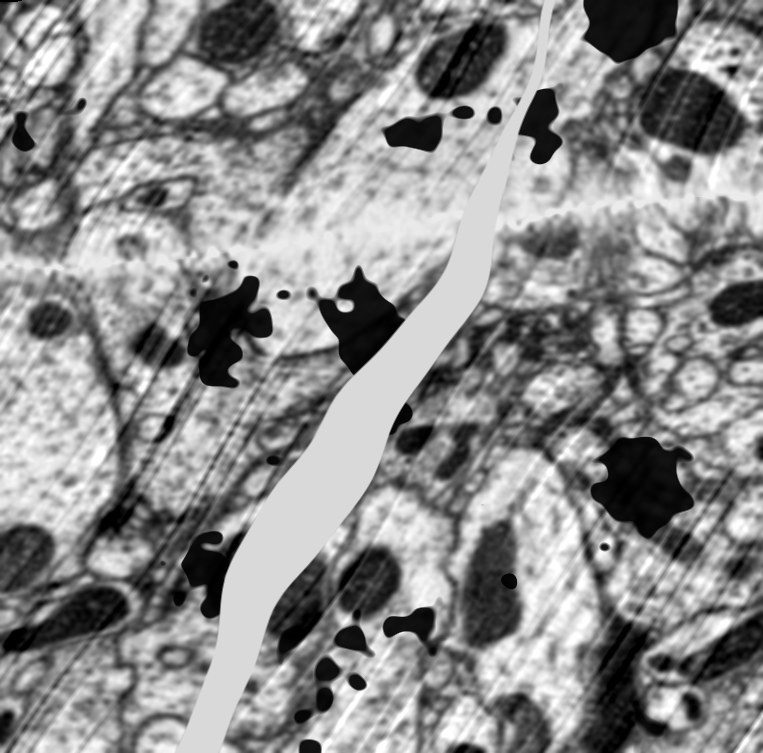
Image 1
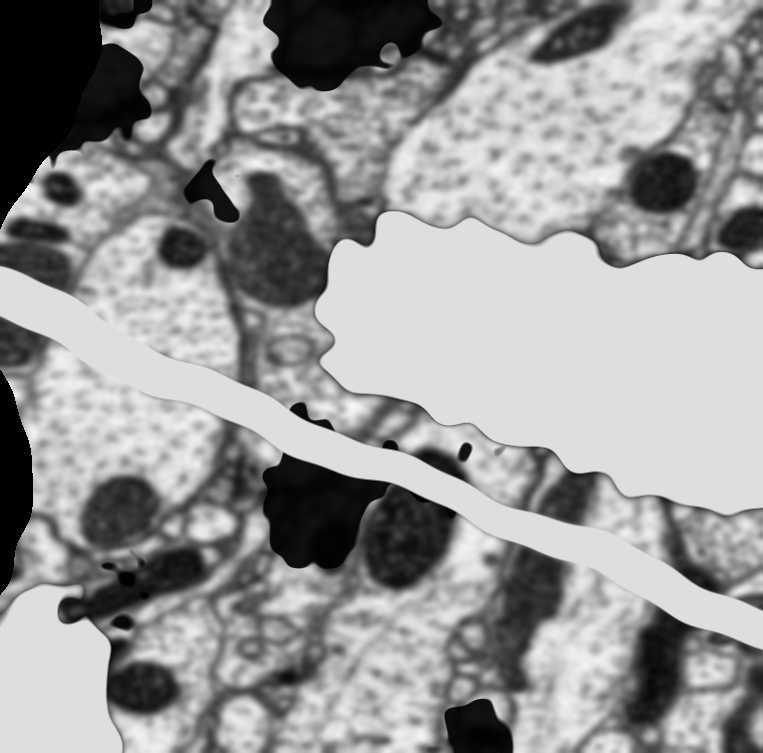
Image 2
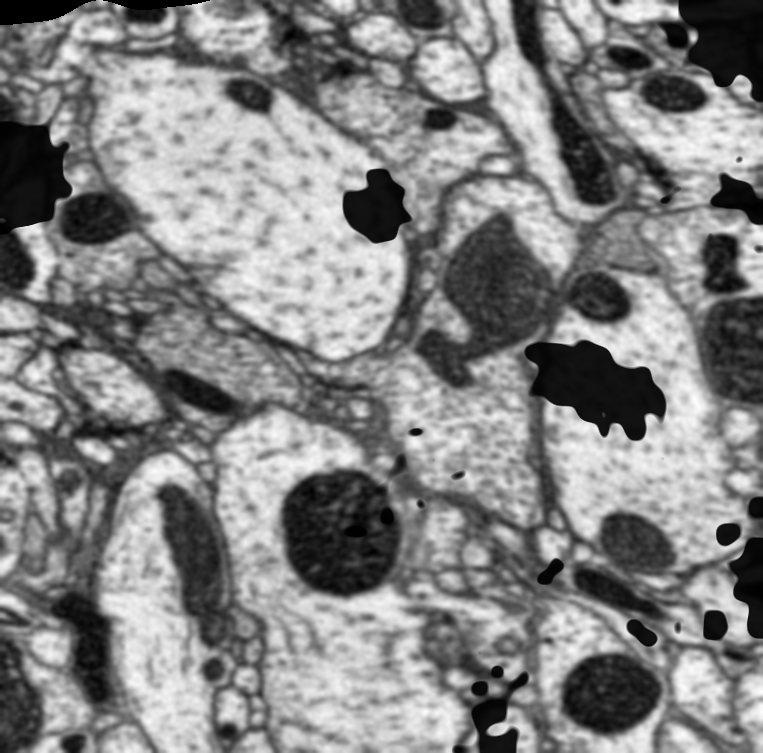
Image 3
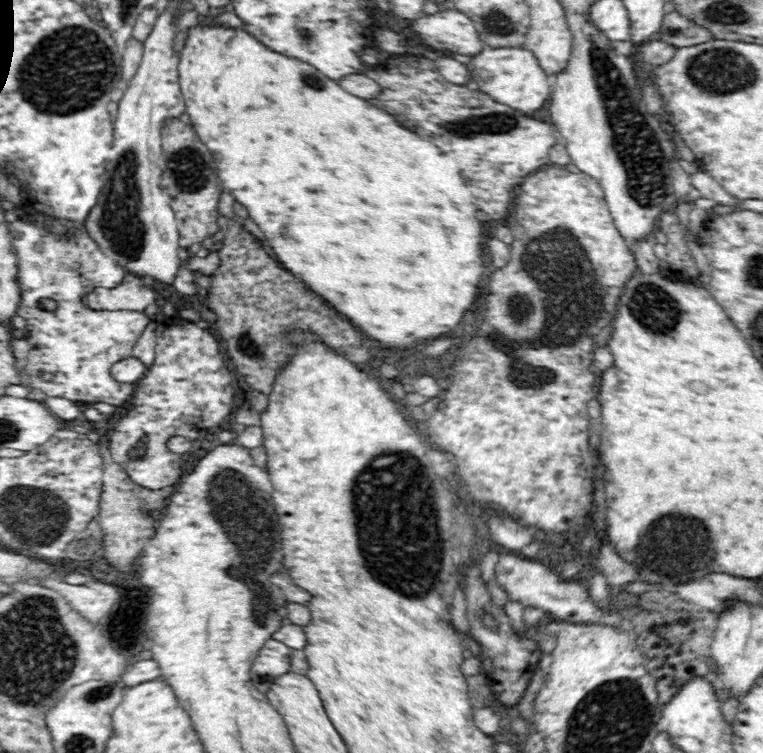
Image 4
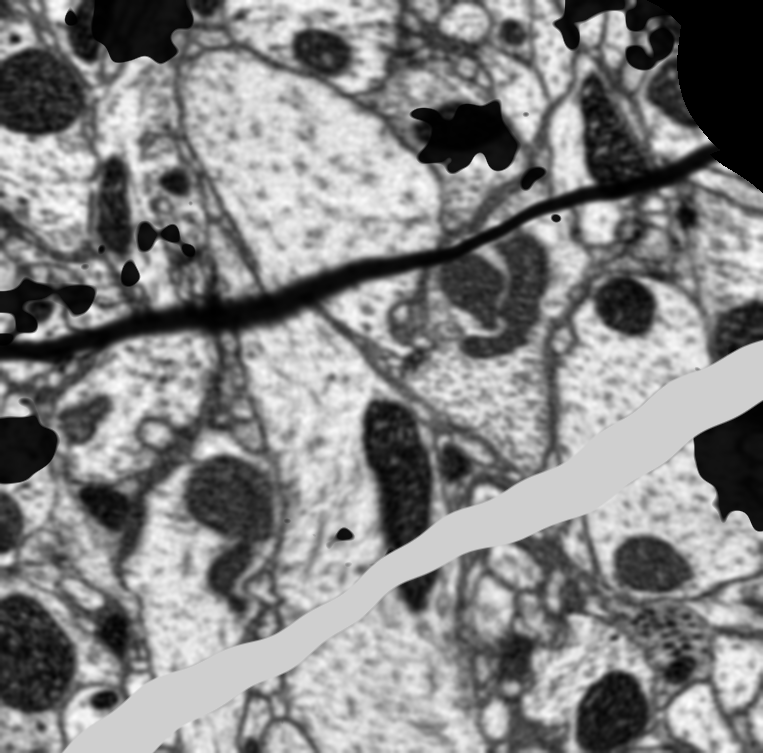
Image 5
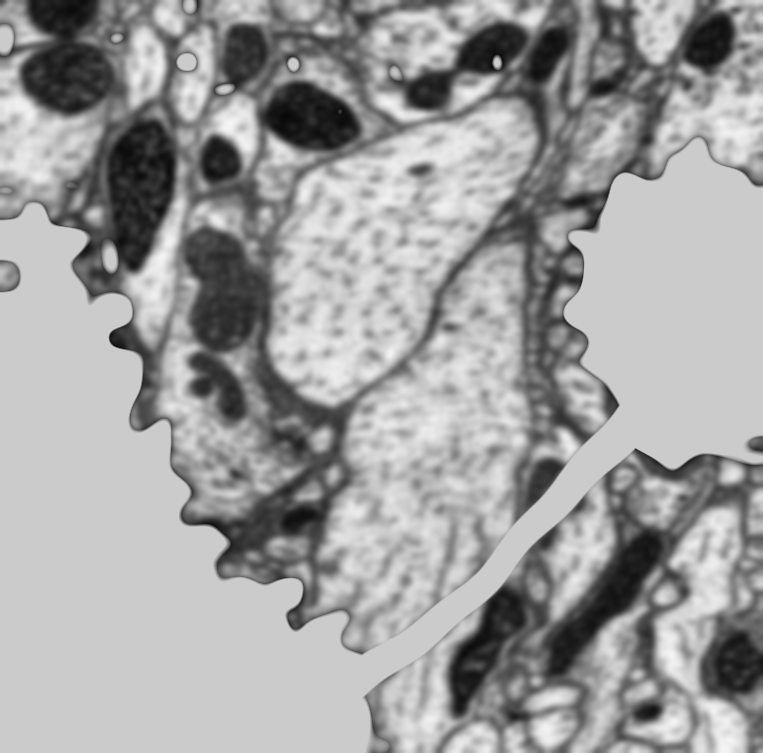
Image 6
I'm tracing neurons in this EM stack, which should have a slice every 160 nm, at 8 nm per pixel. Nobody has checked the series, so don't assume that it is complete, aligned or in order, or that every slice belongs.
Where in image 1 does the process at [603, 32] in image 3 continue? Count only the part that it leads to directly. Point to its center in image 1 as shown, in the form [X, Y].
[29, 25]

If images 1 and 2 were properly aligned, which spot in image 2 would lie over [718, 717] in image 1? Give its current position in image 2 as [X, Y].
[762, 690]

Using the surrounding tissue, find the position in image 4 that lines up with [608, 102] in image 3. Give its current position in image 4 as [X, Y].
[663, 75]

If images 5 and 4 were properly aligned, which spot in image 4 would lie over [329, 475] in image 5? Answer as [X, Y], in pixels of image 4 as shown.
[315, 502]

